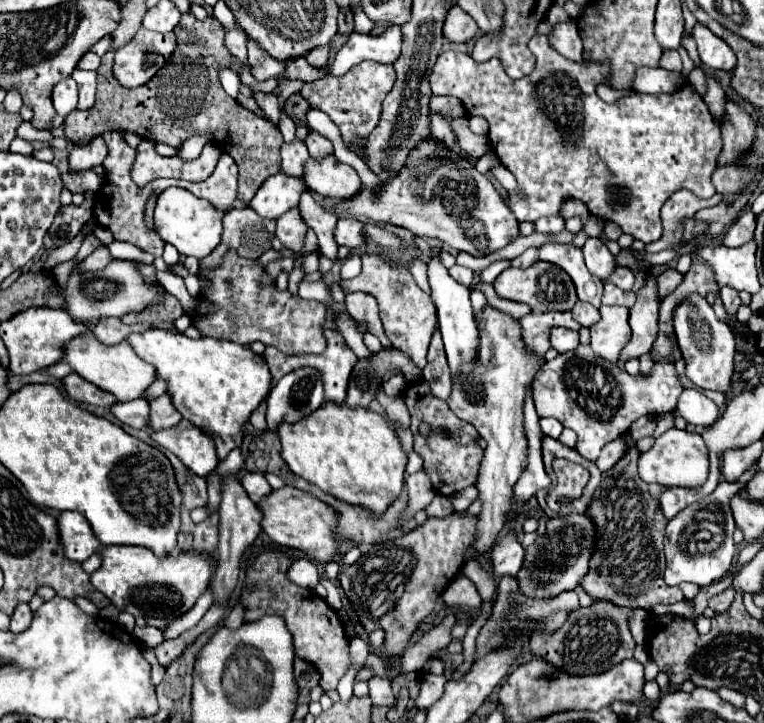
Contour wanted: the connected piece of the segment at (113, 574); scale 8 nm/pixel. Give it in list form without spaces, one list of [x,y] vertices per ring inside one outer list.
[[[101,545],[97,555],[101,557],[101,567],[91,573],[91,583],[97,591],[101,591],[119,611],[127,611],[133,617],[143,617],[149,625],[165,629],[173,619],[187,613],[199,595],[207,589],[211,579],[211,565],[213,559],[207,555],[193,555],[193,553],[171,553],[169,557],[155,557],[153,551],[145,547],[121,547],[121,545]]]

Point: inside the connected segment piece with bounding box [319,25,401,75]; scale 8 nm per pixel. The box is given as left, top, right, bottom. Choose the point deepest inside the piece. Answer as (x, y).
(385, 48)

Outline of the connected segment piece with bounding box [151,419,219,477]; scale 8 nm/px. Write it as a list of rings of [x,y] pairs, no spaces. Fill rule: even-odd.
[[[185,419],[175,427],[153,431],[151,439],[177,455],[187,469],[201,477],[215,471],[219,463],[213,439],[205,437],[205,433],[201,433],[201,429],[197,429],[195,425],[189,425],[189,421],[185,423]]]

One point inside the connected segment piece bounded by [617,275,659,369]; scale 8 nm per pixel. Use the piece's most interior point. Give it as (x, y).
(643, 316)

